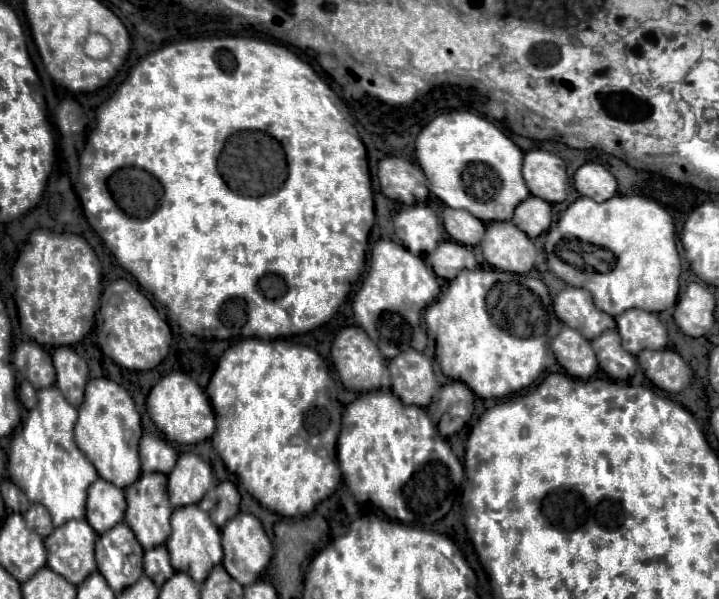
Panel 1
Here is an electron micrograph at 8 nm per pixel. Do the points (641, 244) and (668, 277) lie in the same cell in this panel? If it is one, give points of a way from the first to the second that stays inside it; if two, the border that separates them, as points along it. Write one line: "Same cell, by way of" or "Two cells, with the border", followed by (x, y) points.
Same cell, by way of (665, 262)

